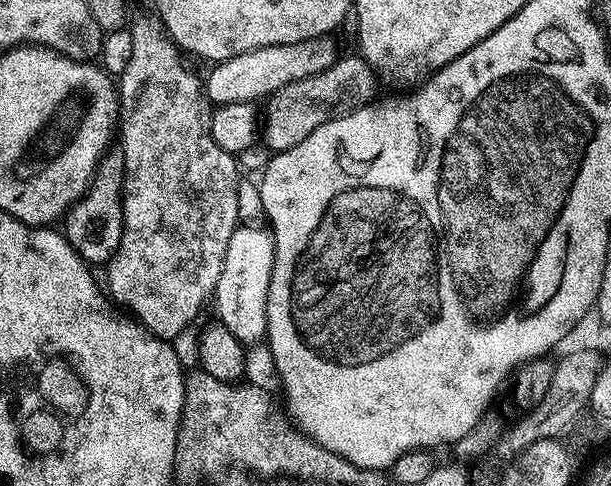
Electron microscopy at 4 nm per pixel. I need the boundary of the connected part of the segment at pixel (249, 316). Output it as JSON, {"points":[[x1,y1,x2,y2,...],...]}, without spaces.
{"points":[[237,225,230,236,230,244,226,244,226,260,222,264,222,276,218,276,218,284,214,295,216,314,219,325,225,326,243,344,260,344,265,341,268,332,268,289,272,283,272,269,276,255,276,243,267,229,258,230,254,226]]}

